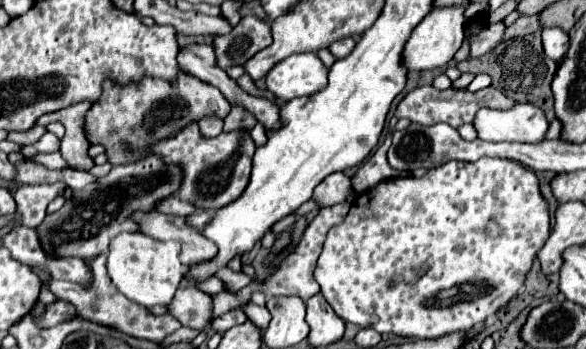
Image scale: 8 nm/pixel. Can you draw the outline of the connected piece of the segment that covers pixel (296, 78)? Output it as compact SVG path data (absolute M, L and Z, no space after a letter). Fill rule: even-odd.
M295 53L279 61L265 79L267 91L279 101L287 103L297 97L307 97L321 91L327 83L329 69L319 61L315 53Z

